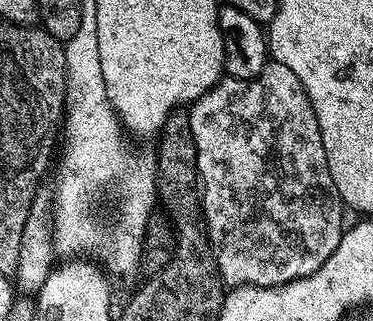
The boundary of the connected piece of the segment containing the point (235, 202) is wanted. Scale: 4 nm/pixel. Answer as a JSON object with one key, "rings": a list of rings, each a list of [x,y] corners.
{"rings":[[[270,61],[268,72],[260,74],[257,78],[230,78],[222,77],[221,81],[214,84],[206,94],[197,99],[188,107],[187,117],[190,130],[193,133],[195,148],[197,149],[197,161],[195,169],[201,177],[201,194],[199,193],[199,205],[204,210],[209,210],[209,228],[213,234],[213,246],[217,246],[217,259],[221,261],[221,270],[225,270],[225,278],[231,282],[269,282],[271,287],[282,286],[283,283],[293,282],[295,279],[306,278],[320,268],[339,246],[345,228],[343,218],[344,211],[338,206],[333,210],[333,202],[323,198],[323,190],[329,190],[329,177],[325,171],[323,154],[321,152],[320,139],[317,138],[317,125],[309,112],[305,95],[297,87],[295,72],[287,68],[287,64],[279,64]]]}

